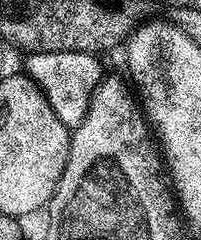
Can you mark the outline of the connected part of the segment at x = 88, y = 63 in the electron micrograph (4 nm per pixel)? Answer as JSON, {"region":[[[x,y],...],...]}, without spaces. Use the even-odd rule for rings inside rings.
{"region":[[[49,51],[48,53],[26,54],[26,76],[30,77],[45,95],[49,107],[61,119],[61,123],[74,131],[85,119],[95,88],[105,76],[105,70],[99,66],[100,58],[94,53],[74,53],[73,51]]]}

